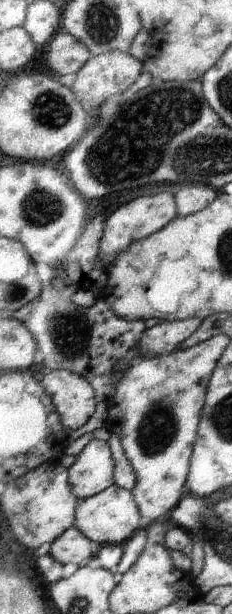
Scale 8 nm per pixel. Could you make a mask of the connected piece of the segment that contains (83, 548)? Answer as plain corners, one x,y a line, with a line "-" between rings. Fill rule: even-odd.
73,526
50,544
48,553
62,565
73,562
79,567
85,567
88,559
93,558
101,547
99,543
89,540

